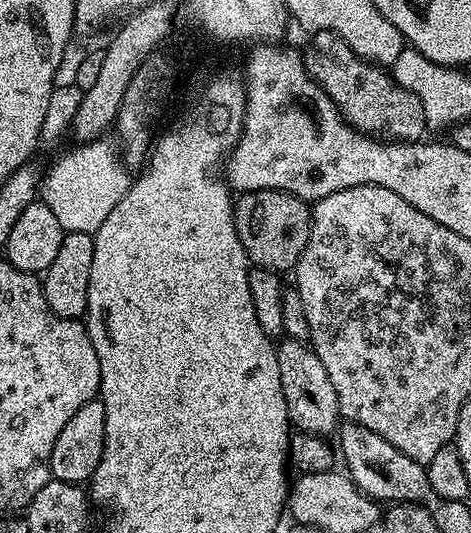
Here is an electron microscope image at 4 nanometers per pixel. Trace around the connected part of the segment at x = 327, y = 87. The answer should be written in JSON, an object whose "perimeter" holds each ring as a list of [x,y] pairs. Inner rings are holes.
{"perimeter":[[[333,32],[311,33],[309,42],[302,48],[304,69],[316,81],[316,85],[336,103],[341,116],[358,132],[380,134],[392,142],[416,142],[426,132],[428,123],[422,110],[422,102],[414,94],[396,85],[383,67],[369,64],[338,34]]]}

